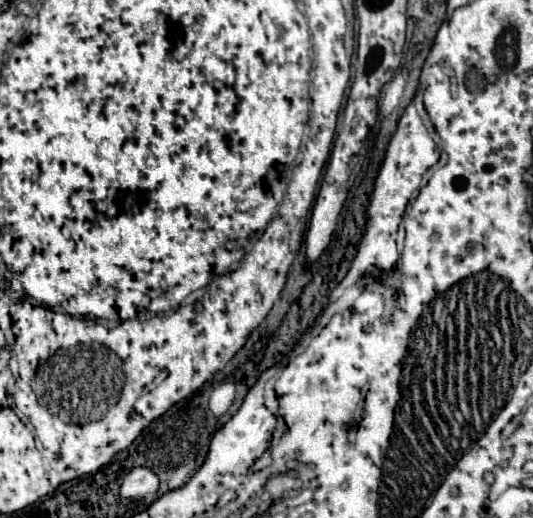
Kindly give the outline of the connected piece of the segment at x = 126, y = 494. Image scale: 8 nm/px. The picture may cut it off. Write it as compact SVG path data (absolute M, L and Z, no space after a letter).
M133 468L121 484L121 498L123 502L143 498L147 492L157 492L157 486L159 486L159 478L155 476L153 470Z

